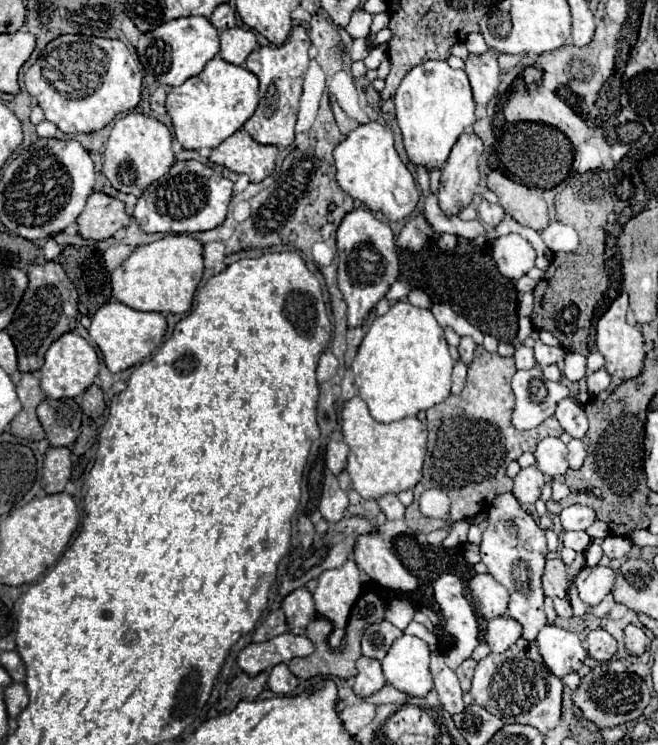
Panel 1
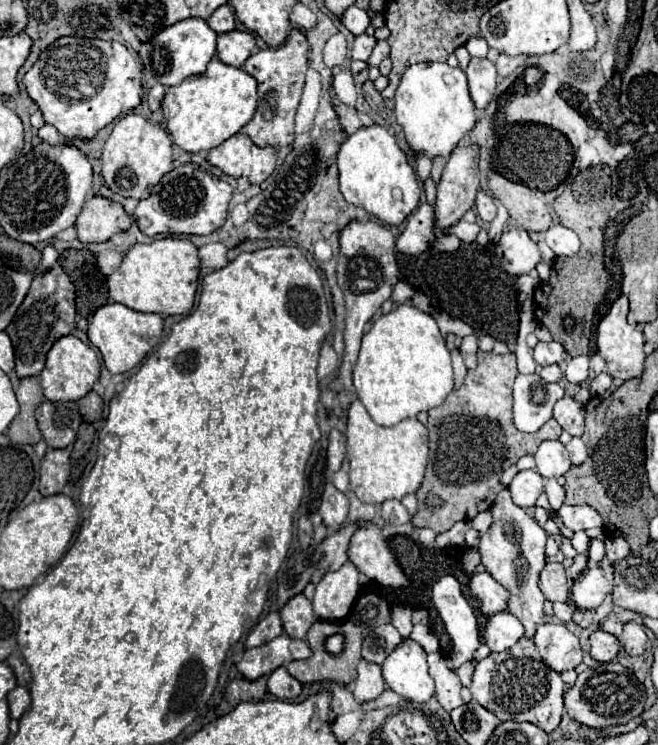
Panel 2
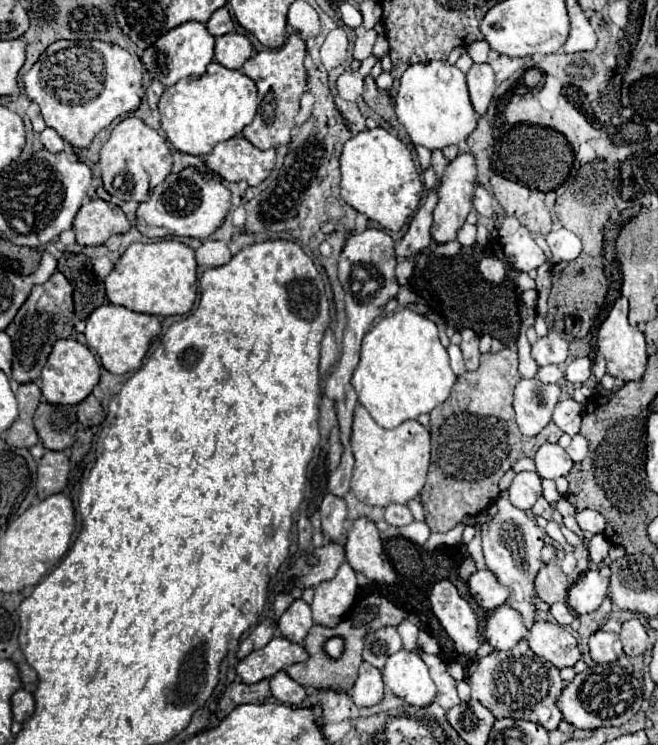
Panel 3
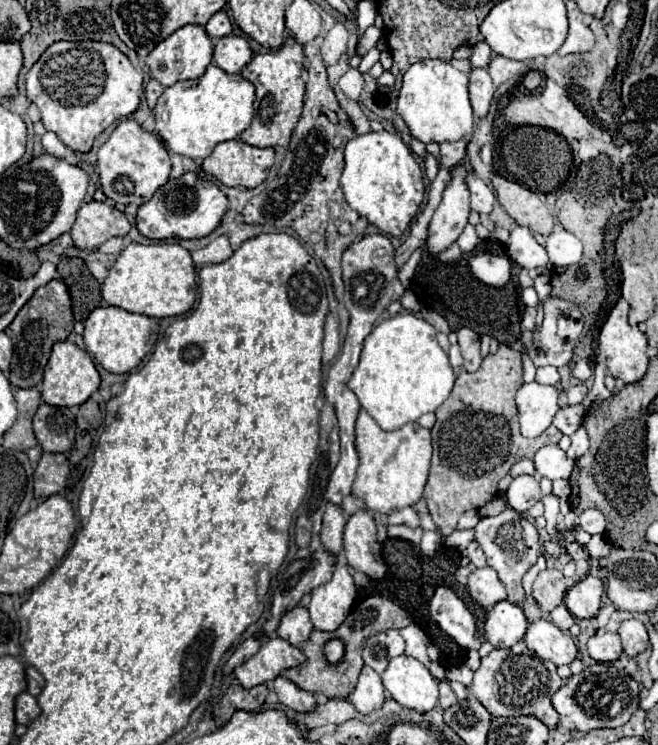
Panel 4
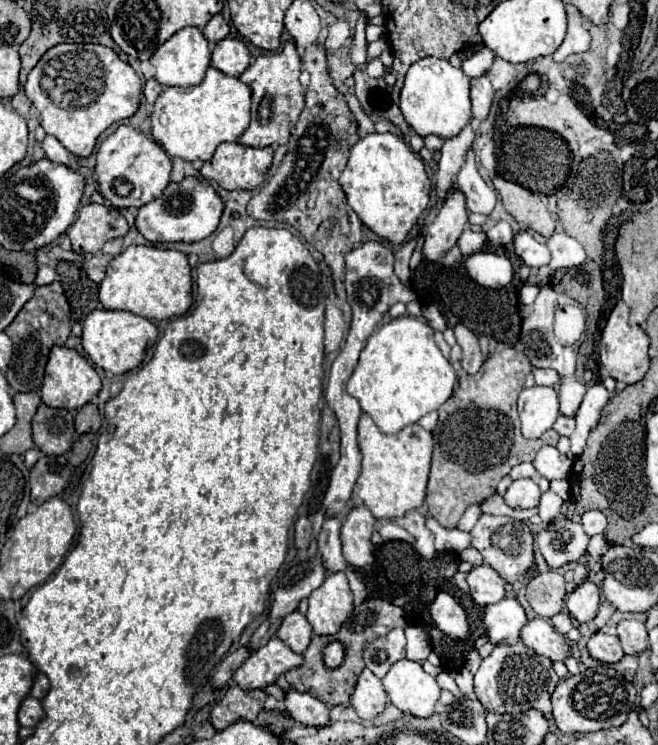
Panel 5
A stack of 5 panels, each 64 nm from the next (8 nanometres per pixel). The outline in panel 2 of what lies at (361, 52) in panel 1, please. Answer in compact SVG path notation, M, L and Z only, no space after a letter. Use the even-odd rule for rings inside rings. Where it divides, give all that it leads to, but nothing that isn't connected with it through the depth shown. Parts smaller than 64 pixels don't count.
M370 34L358 36L354 42L354 48L352 48L352 60L368 60L374 44L376 44L374 36L370 36Z

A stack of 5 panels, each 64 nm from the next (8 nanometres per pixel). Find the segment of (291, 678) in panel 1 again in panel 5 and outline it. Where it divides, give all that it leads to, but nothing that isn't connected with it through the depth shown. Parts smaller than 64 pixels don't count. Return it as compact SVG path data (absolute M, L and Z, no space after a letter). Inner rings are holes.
M288 688L286 696L284 696L284 708L302 724L310 724L310 726L328 726L330 724L328 706L306 692Z

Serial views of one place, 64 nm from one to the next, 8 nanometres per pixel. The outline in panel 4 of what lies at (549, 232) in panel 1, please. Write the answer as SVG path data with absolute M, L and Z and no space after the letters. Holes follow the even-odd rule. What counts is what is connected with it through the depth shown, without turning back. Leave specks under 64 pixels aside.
M556 226L554 232L546 238L546 252L550 256L552 268L570 266L582 258L582 242L562 226Z

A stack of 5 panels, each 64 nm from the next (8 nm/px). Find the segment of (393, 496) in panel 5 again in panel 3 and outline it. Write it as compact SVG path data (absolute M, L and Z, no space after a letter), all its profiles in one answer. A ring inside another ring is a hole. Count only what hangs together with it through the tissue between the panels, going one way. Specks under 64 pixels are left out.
M356 406L350 448L354 454L352 492L368 506L388 506L390 502L406 504L420 496L430 466L430 432L418 420L406 420L398 428L380 428L364 406Z

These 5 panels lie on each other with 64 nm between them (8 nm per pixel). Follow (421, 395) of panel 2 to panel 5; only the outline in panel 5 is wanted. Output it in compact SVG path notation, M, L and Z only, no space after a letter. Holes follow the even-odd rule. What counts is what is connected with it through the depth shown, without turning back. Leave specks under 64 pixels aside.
M400 316L382 324L366 342L358 366L348 380L348 392L372 416L384 434L396 434L424 414L438 410L456 384L456 372L434 342L434 330L420 318Z

